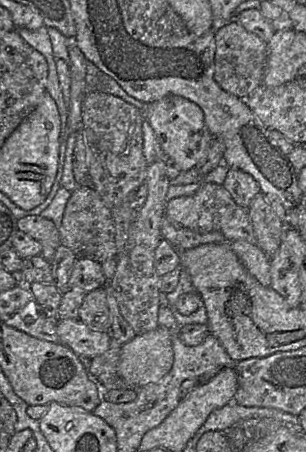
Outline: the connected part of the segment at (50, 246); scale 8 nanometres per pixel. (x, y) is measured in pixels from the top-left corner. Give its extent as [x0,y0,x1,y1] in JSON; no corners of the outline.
[17,216,61,262]

